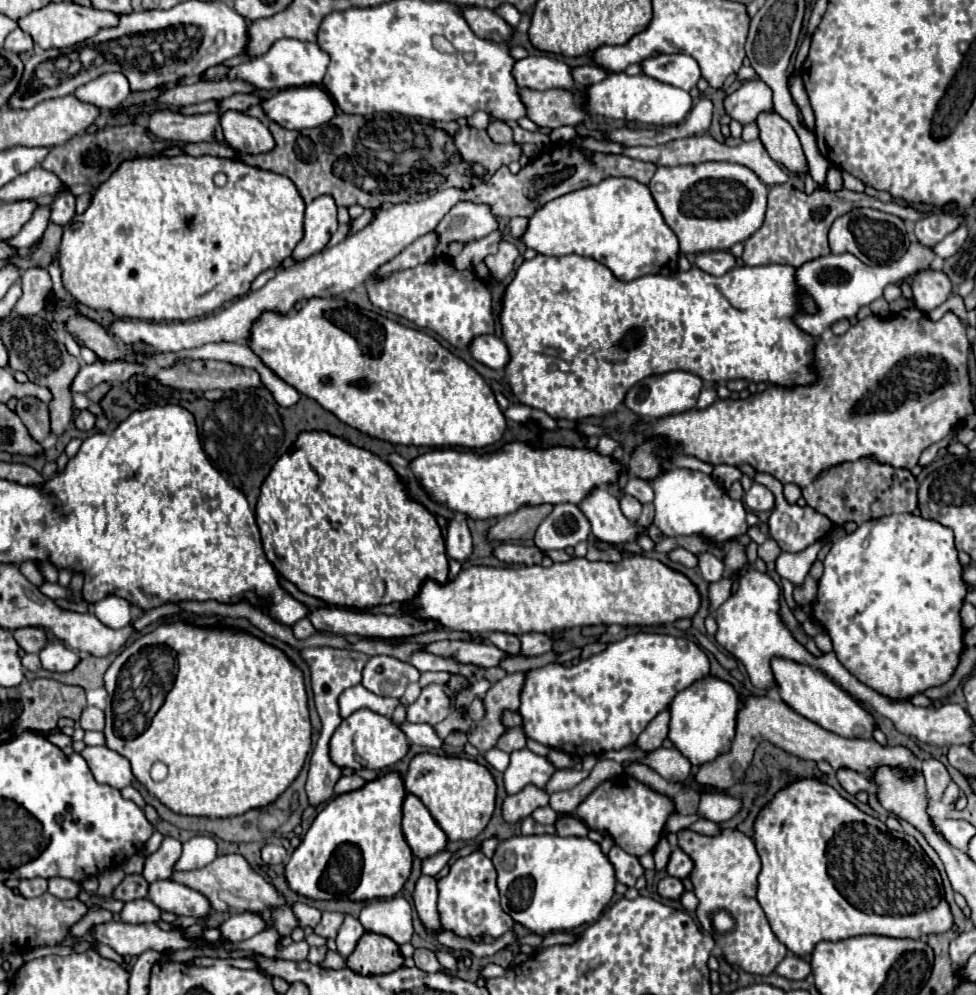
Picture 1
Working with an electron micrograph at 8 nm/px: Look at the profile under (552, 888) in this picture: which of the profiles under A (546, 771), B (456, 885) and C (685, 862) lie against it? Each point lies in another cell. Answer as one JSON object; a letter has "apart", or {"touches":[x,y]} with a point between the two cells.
{"A":"apart","B":{"touches":[499,893]},"C":"apart"}

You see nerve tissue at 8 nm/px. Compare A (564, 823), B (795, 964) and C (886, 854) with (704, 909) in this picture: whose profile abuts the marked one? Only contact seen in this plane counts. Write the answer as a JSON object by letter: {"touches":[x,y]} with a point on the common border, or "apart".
{"A":"apart","B":{"touches":[780,961]},"C":{"touches":[760,903]}}

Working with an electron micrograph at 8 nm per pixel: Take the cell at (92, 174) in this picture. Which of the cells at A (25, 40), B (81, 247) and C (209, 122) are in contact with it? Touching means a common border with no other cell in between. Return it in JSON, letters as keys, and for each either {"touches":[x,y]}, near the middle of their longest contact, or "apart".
{"A":"apart","B":{"touches":[123,162]},"C":{"touches":[154,137]}}

